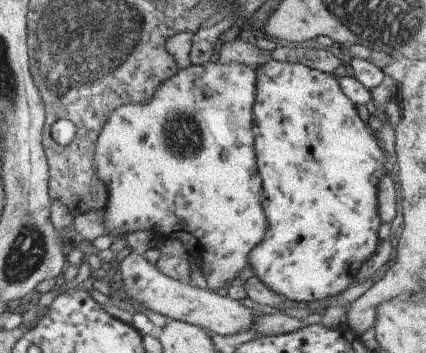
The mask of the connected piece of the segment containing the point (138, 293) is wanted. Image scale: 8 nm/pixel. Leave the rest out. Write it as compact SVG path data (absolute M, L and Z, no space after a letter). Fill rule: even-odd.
M129 253L117 268L122 275L121 290L125 298L134 301L145 311L151 311L165 318L183 321L201 327L211 334L234 334L241 328L249 330L254 325L257 315L253 310L243 307L238 301L227 295L219 296L209 289L200 289L193 284L179 282L161 274L155 265L149 264L141 255Z

